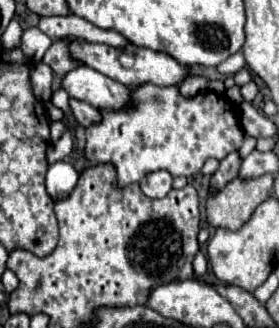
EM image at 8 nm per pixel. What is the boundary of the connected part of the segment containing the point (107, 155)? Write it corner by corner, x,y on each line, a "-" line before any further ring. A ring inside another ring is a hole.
143,84
133,88
131,102
133,106
123,112
101,110
103,120
87,128
83,154
87,168
113,164
119,188
139,182
155,170
167,170
171,176
193,176
201,170
207,158
223,160
243,144
237,106
213,90
205,90
193,98
183,98
179,86
167,88

